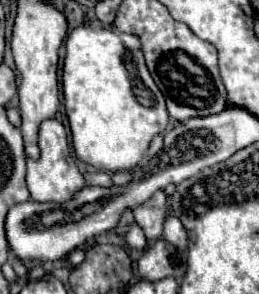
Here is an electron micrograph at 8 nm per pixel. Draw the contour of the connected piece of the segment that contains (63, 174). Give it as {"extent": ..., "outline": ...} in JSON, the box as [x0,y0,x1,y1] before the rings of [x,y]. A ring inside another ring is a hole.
{"extent":[27,118,85,202],"outline":[[[47,118],[39,124],[39,138],[37,146],[41,150],[39,158],[27,158],[27,186],[31,192],[31,198],[37,202],[65,202],[69,200],[75,192],[79,192],[85,182],[75,166],[71,152],[69,152],[69,142],[67,142],[67,132],[65,126],[57,118]]]}

